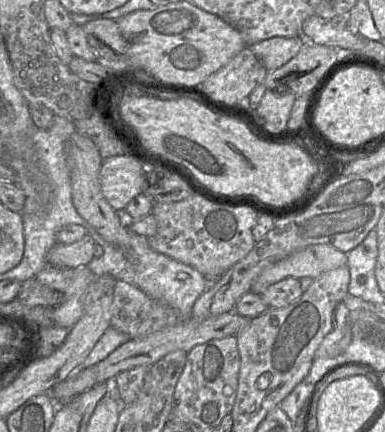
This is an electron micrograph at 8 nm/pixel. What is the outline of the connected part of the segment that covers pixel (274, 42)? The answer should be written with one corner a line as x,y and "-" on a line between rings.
275,36
251,45
254,54
259,58
268,72
272,72
291,60
305,45
302,36

